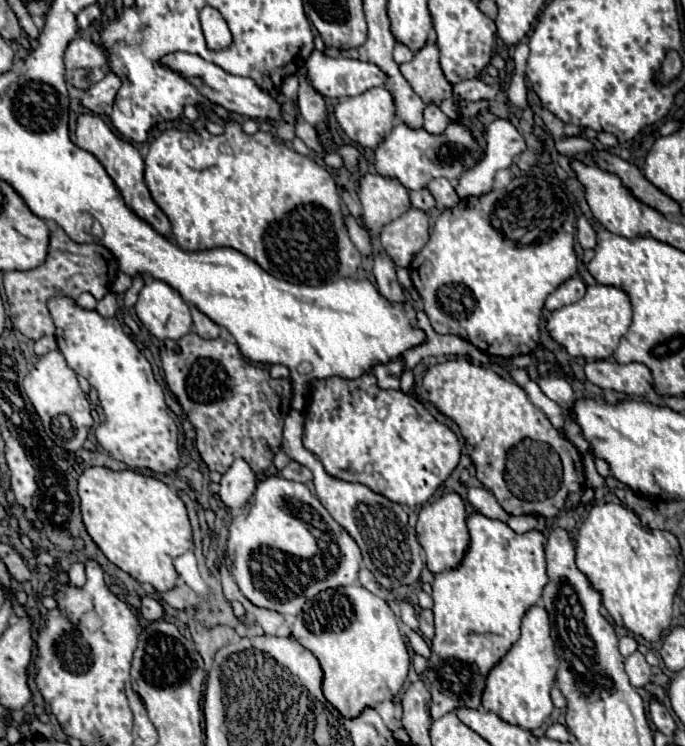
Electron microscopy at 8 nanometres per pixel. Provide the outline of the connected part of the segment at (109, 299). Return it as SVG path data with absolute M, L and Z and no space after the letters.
M110 292L106 294L106 298L102 298L96 306L96 312L102 316L102 318L112 318L116 316L116 310L118 310L118 298Z

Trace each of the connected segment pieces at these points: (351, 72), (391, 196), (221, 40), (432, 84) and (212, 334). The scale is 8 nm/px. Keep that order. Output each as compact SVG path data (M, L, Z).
M314 50L314 54L306 60L306 78L310 80L312 88L322 94L324 98L346 98L346 96L358 96L366 90L370 90L372 86L384 86L386 84L386 76L382 74L382 70L370 62L360 62L360 60L352 60L352 58L332 58L326 56L320 50Z
M378 174L358 178L358 198L362 202L362 222L370 240L376 240L384 224L390 224L410 208L408 190L398 180Z
M206 6L200 12L200 22L202 22L202 32L206 36L210 50L224 50L232 46L232 34L228 30L226 20L222 18L218 10Z
M428 42L414 58L406 64L400 64L400 72L410 82L412 90L422 98L424 104L440 106L442 100L452 98L452 86L446 82L438 66L438 48Z
M190 304L190 312L192 312L192 320L194 320L194 330L196 330L198 336L202 336L202 338L218 338L218 334L220 334L220 326L218 324L214 324L194 304Z

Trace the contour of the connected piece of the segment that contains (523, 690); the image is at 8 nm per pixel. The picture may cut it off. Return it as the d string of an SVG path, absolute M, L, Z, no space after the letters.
M532 606L522 618L520 640L488 674L486 690L482 694L484 710L494 712L504 722L520 726L524 730L538 730L554 710L550 700L550 688L556 680L556 670L558 660L554 654L554 642L550 638L548 614L540 606Z

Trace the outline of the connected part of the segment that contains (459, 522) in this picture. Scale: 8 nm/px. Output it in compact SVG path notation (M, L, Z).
M450 492L436 502L424 504L416 522L416 536L426 552L426 566L432 574L442 574L458 568L470 546L470 534L466 528L466 508L462 498Z

